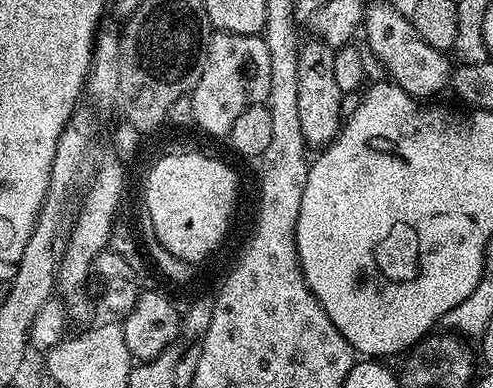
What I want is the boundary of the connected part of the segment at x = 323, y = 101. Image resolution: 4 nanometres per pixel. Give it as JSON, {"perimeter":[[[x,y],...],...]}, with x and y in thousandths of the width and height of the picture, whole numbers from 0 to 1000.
{"perimeter":[[[617,106],[606,121],[606,152],[602,155],[602,309],[611,314],[611,340],[625,379],[653,381],[671,374],[671,363],[688,351],[692,307],[700,294],[700,281],[696,284],[700,245],[692,237],[692,227],[684,227],[684,206],[675,188],[680,129],[657,108],[629,106]]]}

